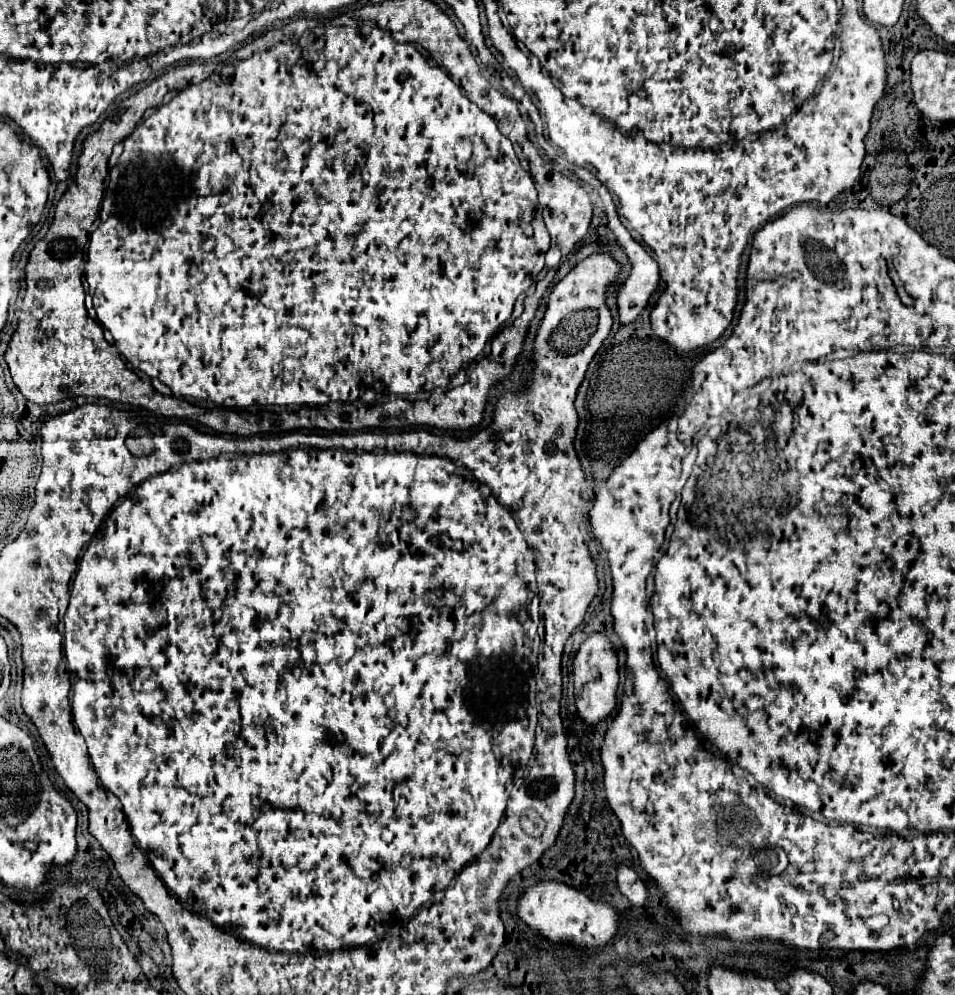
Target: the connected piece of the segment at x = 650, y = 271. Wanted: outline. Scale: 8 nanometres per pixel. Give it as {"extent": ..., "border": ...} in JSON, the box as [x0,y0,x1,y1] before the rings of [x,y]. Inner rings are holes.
{"extent":[604,201,660,323],"border":[[[604,201],[606,203],[606,217],[608,217],[608,225],[612,227],[612,231],[614,231],[614,237],[616,237],[616,243],[624,249],[624,253],[626,253],[626,257],[628,257],[628,261],[630,261],[630,265],[632,265],[632,269],[630,269],[630,275],[628,275],[628,279],[622,283],[622,285],[618,285],[618,289],[616,289],[616,307],[618,307],[618,317],[620,317],[620,321],[622,323],[630,323],[630,321],[634,321],[642,311],[644,311],[644,307],[646,307],[646,303],[648,303],[648,299],[650,299],[650,295],[652,295],[652,291],[656,289],[656,285],[658,285],[658,279],[660,279],[660,271],[658,271],[658,263],[646,253],[646,249],[640,245],[640,243],[636,243],[634,239],[632,239],[632,235],[626,231],[626,227],[622,225],[622,221],[620,221],[620,217],[618,217],[618,211],[616,211],[616,205],[612,205],[612,201]]]}

